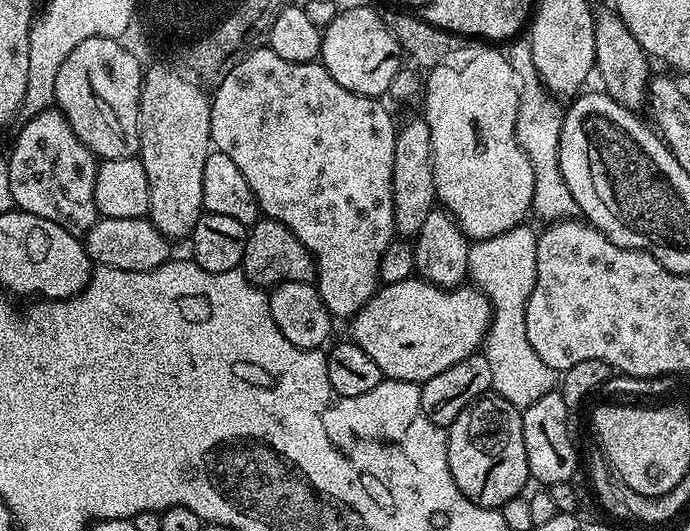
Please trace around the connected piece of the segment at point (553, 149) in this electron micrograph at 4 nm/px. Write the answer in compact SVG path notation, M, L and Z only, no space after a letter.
M525 87L520 93L520 109L516 119L516 141L530 158L530 166L534 170L532 212L540 215L544 222L555 222L577 211L574 198L564 184L563 178L560 177L558 150L560 149L562 108L556 105L559 103L543 87L528 87Z

